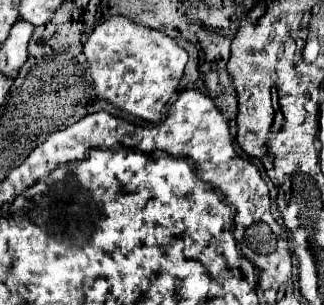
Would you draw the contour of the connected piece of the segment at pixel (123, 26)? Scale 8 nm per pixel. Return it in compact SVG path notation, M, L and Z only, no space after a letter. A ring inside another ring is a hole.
M113 16L99 24L89 36L83 52L89 62L95 94L119 110L147 122L161 120L161 112L177 90L187 64L187 52L175 40L123 16Z

